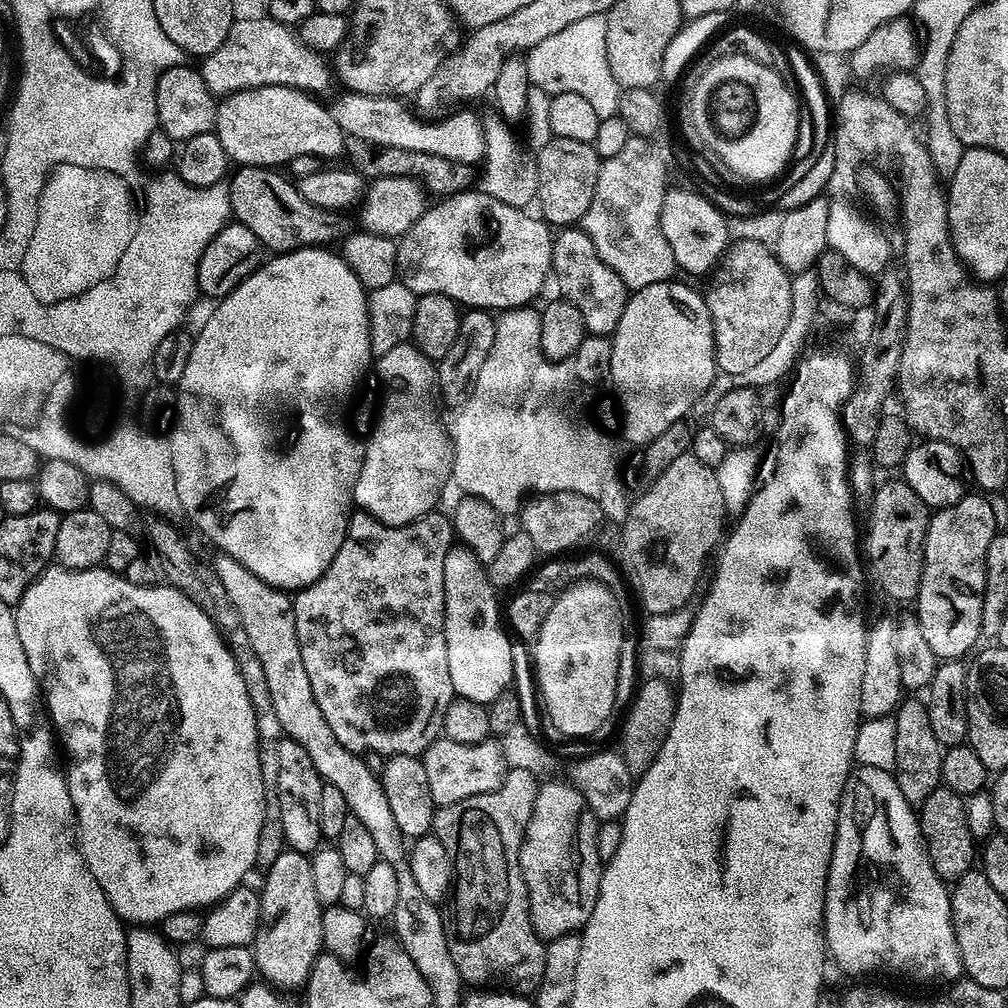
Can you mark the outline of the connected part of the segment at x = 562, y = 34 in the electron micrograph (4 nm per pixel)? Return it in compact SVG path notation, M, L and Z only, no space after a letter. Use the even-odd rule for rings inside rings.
M591 16L582 18L582 22L573 22L571 26L566 26L566 30L558 30L558 34L542 38L542 42L529 48L526 55L531 87L546 90L551 97L563 92L582 94L582 98L594 106L594 114L598 114L600 121L617 115L622 89L614 74L610 74L610 62L606 58L604 16Z

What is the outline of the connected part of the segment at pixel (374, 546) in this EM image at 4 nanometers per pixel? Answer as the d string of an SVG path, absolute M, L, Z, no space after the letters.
M356 510L348 518L348 533L334 554L334 562L310 585L295 593L292 609L294 610L294 626L298 630L298 642L302 650L302 666L306 666L306 675L310 677L310 690L314 690L314 702L322 709L322 715L334 730L334 738L346 746L346 750L357 754L364 751L377 752L380 758L389 756L420 756L435 740L441 739L446 718L446 706L454 698L450 682L450 658L446 658L446 634L444 633L444 583L442 582L442 566L446 562L446 554L454 547L454 529L451 519L440 510L427 512L414 522L391 528L388 524L378 522L366 511Z

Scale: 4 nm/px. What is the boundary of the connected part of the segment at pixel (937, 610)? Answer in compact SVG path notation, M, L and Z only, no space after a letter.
M965 494L958 502L954 502L945 508L935 509L931 513L928 521L928 529L926 530L926 538L924 539L924 569L922 570L922 578L920 579L920 589L914 601L914 614L918 618L918 622L922 626L922 634L926 638L926 643L930 645L930 650L934 650L937 661L960 660L968 651L971 653L977 647L976 640L981 639L980 623L982 622L982 594L986 586L986 549L990 547L990 542L998 534L996 528L996 512L992 509L992 504L987 500L987 495L976 494L980 496L972 496Z

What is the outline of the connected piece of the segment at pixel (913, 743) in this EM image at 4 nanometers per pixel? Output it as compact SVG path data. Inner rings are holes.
M904 698L896 707L894 713L898 726L898 738L894 738L896 751L896 771L894 773L898 786L902 790L902 798L913 806L919 806L930 798L934 789L941 787L942 758L945 749L934 738L934 730L930 727L930 714L928 705L920 698ZM912 699L912 700L908 700Z

